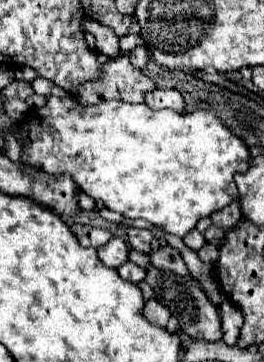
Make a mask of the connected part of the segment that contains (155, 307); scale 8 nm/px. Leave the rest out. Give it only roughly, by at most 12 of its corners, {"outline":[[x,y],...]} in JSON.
{"outline":[[147,300],[143,316],[165,326],[171,314],[161,302]]}

